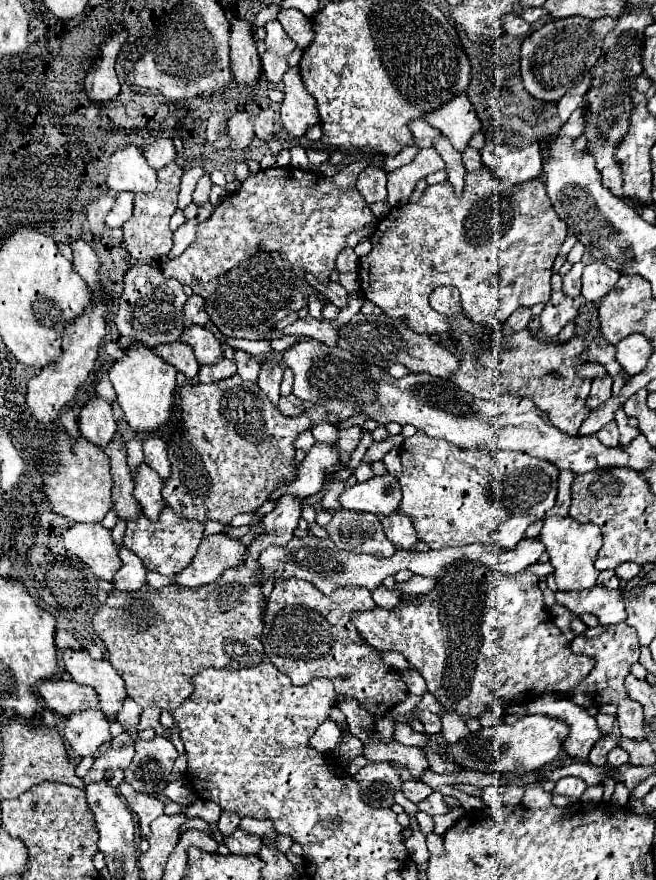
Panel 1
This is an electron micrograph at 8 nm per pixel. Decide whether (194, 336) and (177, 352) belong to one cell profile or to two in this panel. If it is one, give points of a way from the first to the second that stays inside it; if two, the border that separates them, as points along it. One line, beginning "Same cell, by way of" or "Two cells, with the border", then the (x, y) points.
Two cells, with the border (180, 340), (186, 343), (186, 345), (189, 345), (194, 350), (195, 360), (198, 360), (198, 363), (201, 366)

